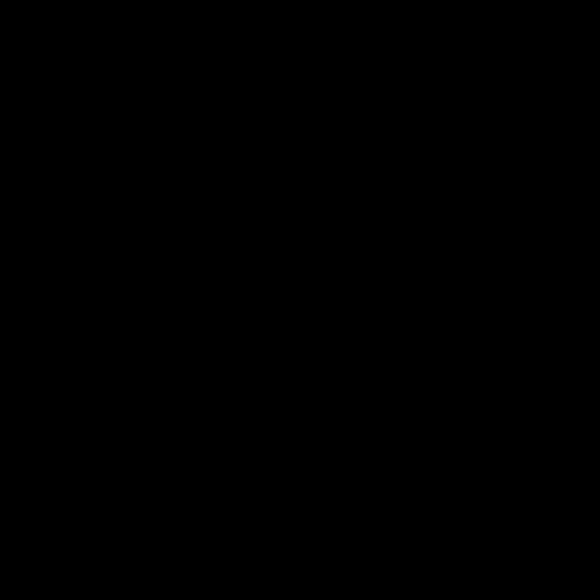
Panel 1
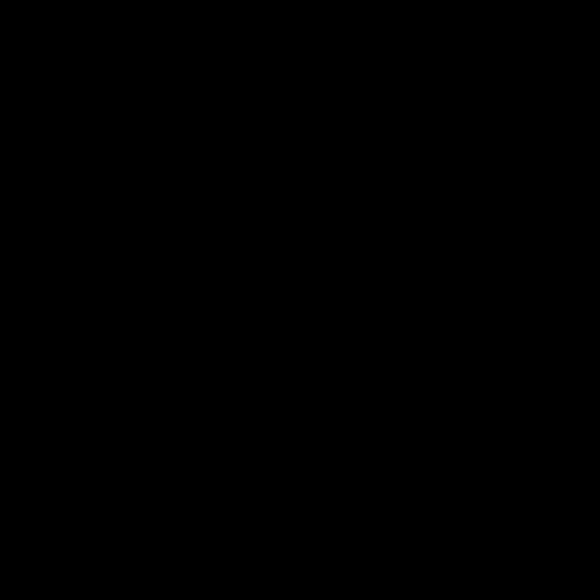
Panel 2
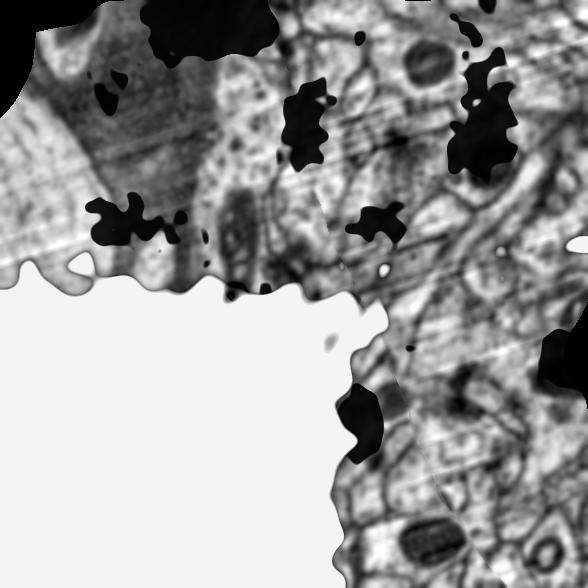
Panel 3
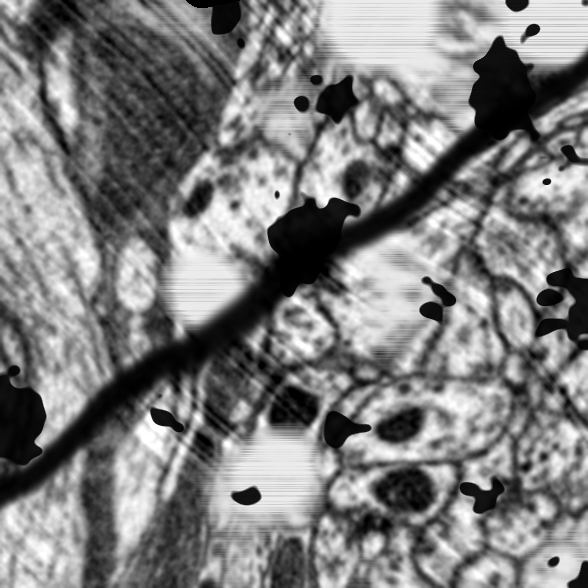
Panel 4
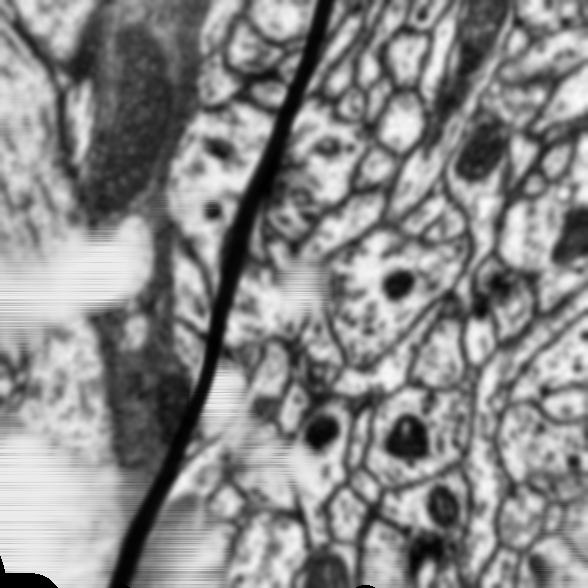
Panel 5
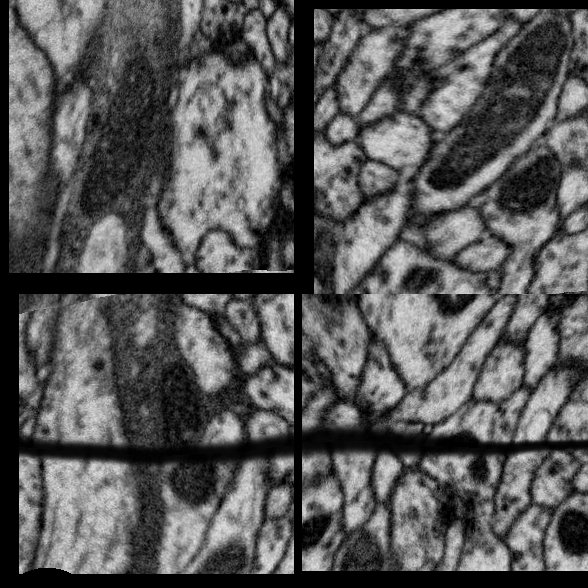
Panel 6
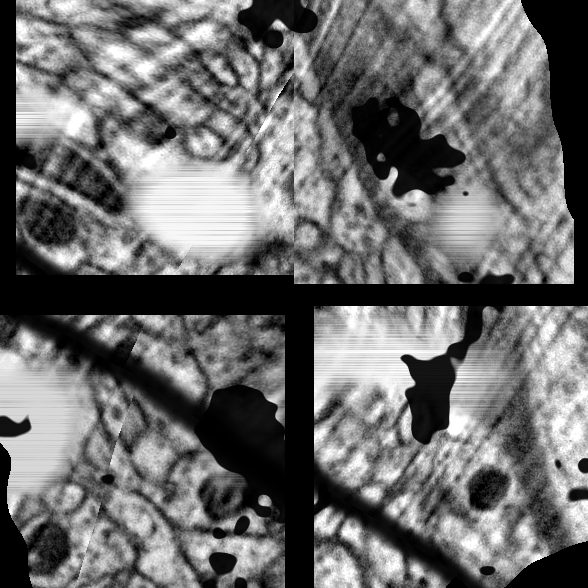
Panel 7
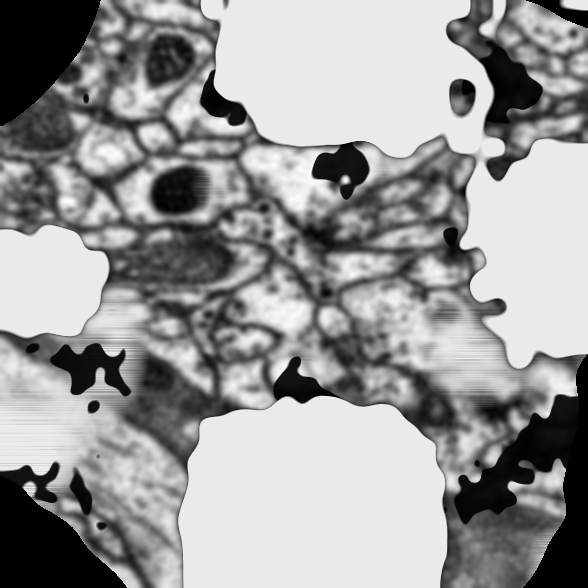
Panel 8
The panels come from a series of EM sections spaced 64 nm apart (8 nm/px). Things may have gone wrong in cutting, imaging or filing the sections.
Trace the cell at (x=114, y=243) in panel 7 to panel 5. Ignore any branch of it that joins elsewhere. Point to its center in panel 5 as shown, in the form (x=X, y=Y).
(x=432, y=207)

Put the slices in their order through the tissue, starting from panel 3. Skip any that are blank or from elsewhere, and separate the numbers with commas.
3, 8, 4, 5, 6, 7

